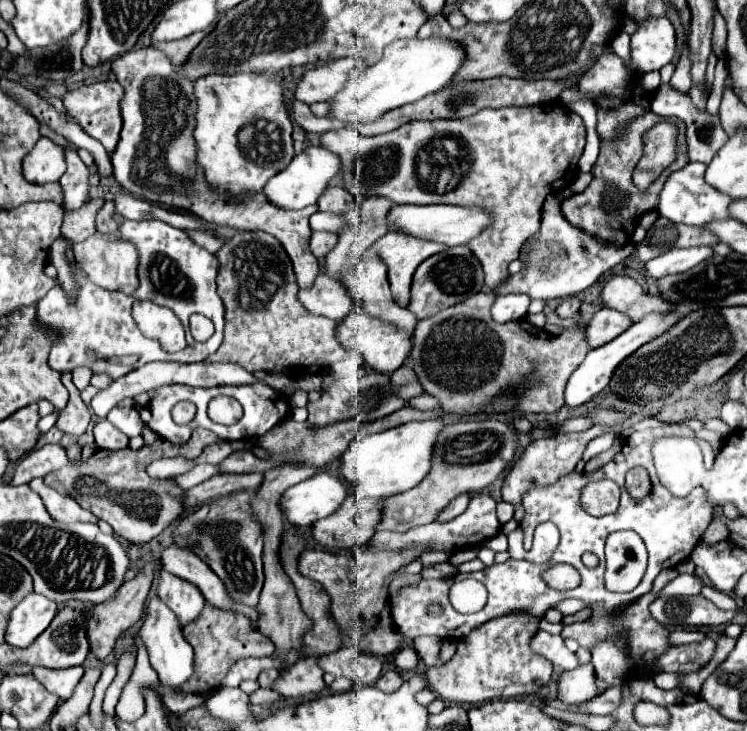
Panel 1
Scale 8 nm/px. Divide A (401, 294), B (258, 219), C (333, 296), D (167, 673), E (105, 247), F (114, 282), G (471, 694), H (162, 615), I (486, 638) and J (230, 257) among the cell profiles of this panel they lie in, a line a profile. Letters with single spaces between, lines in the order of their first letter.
A
B
C
D H
E F
G I
J

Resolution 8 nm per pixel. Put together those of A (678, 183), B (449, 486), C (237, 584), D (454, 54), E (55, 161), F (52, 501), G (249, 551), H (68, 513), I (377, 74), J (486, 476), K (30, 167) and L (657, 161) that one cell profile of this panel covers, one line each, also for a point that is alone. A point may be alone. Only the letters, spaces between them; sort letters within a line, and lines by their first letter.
A
B J
C G
D I
E K
F H
L

